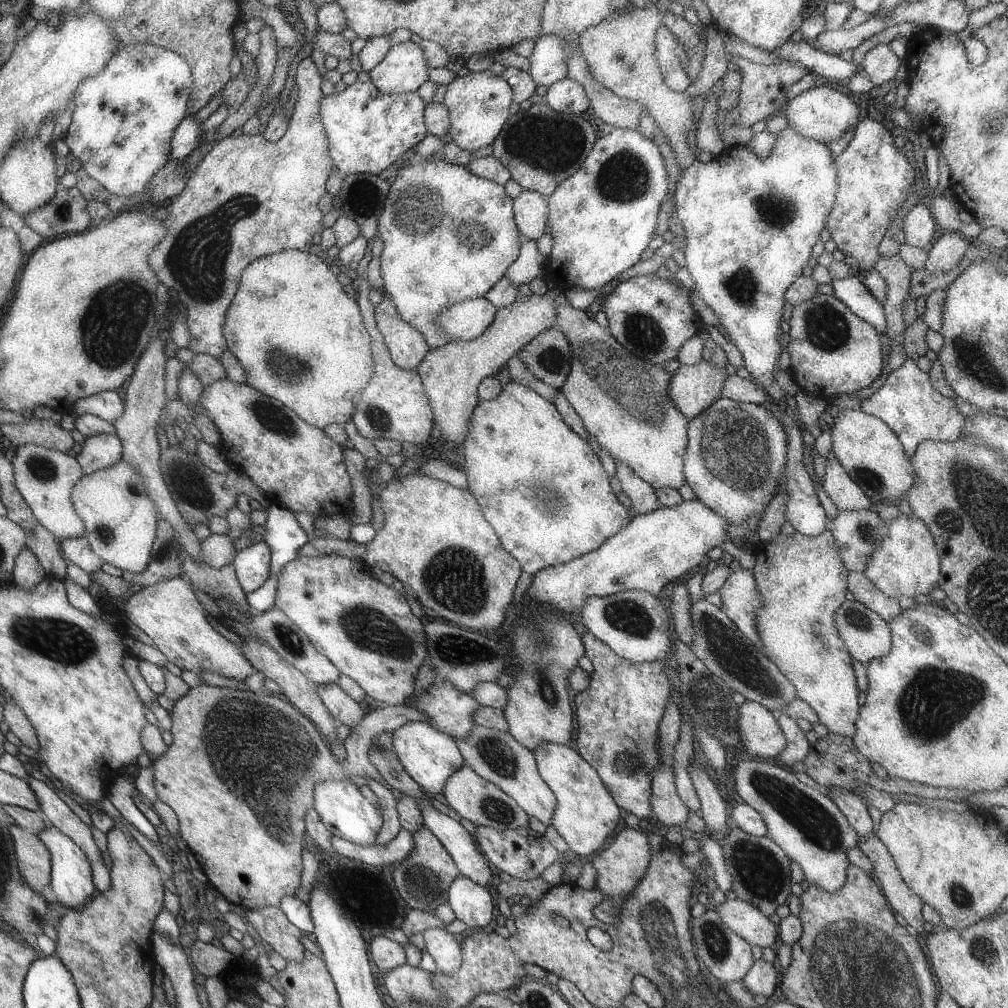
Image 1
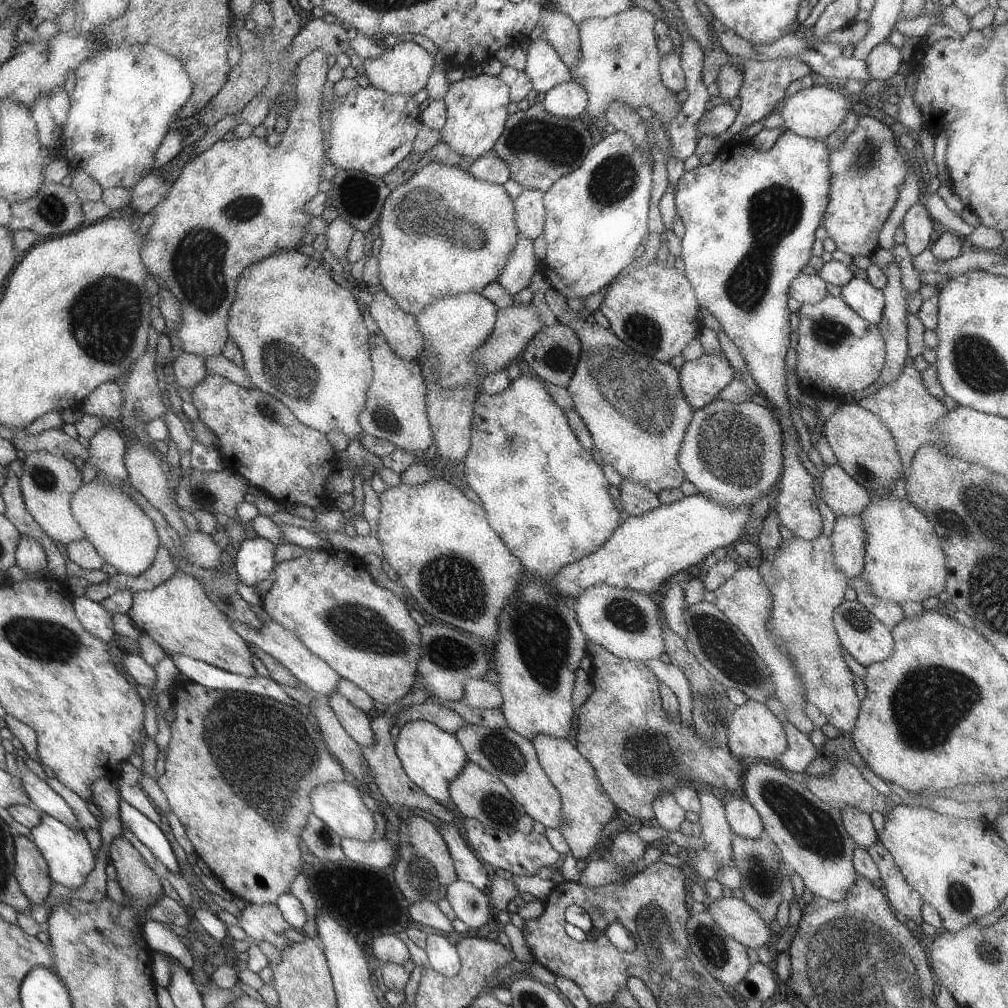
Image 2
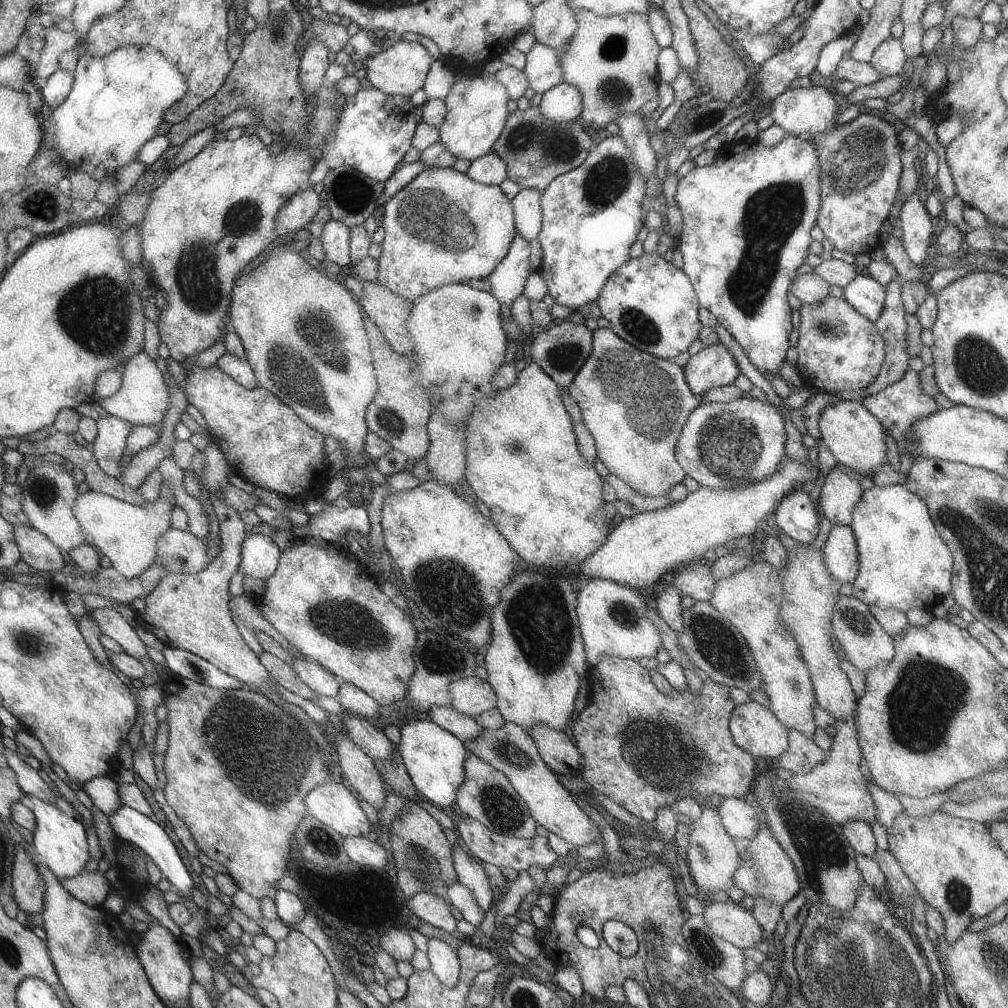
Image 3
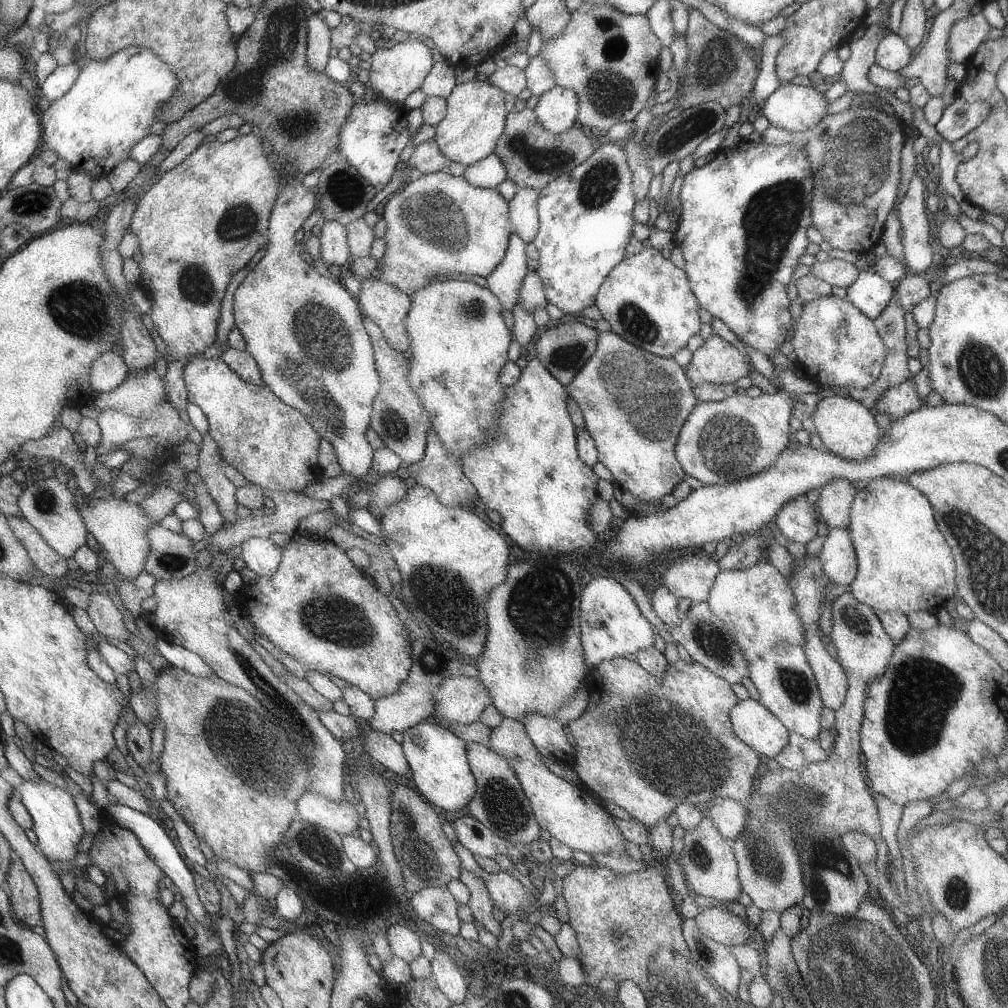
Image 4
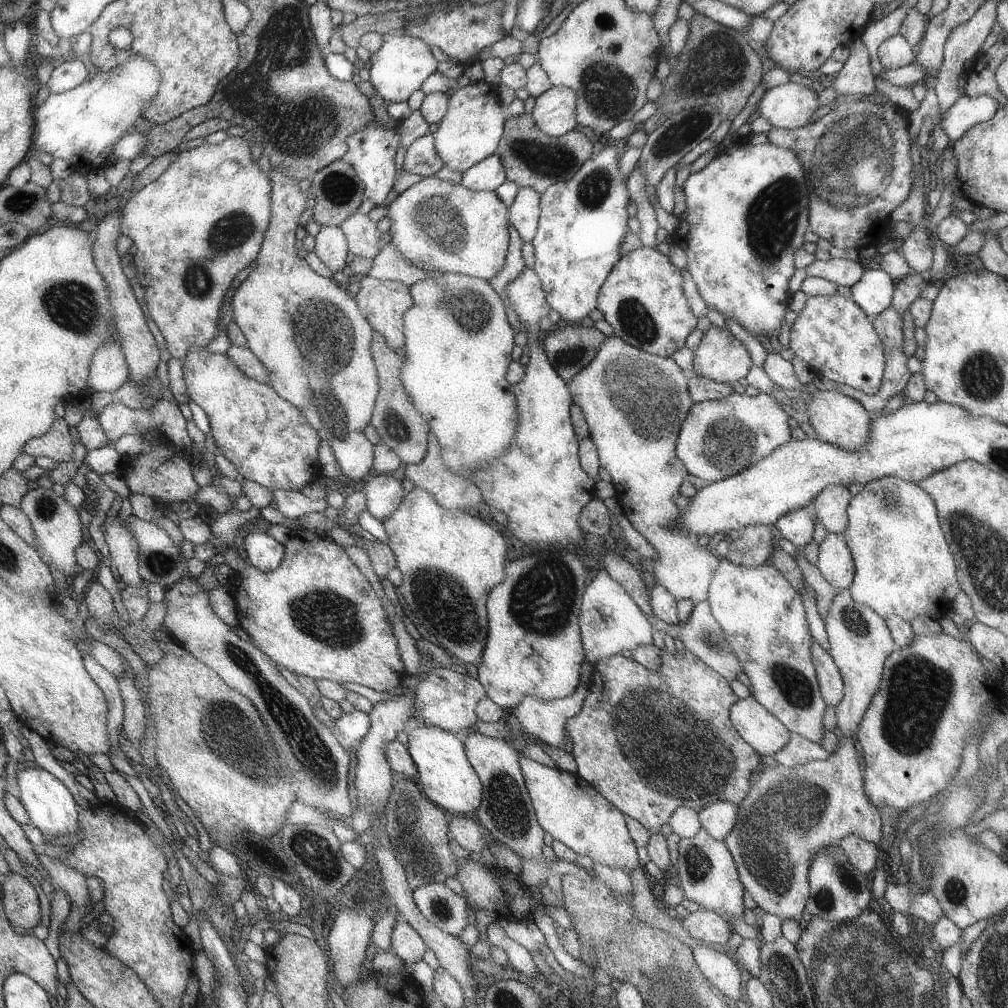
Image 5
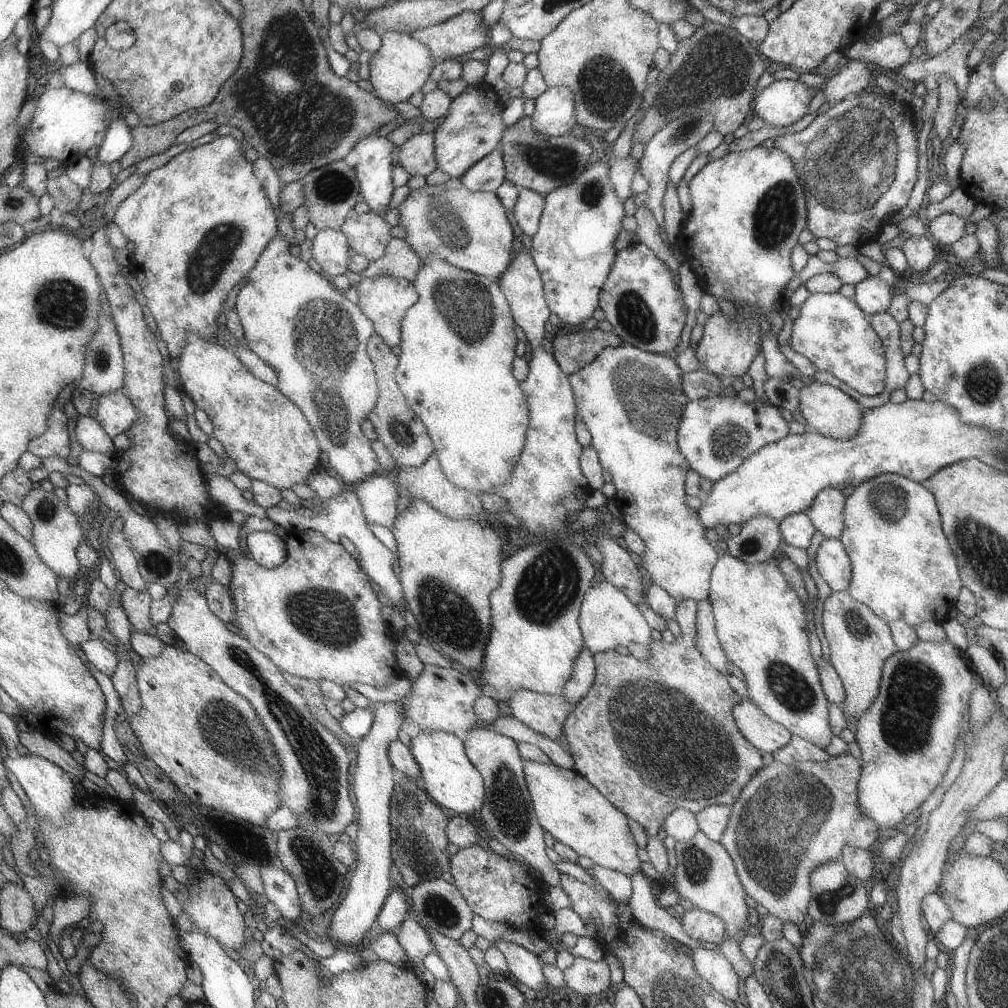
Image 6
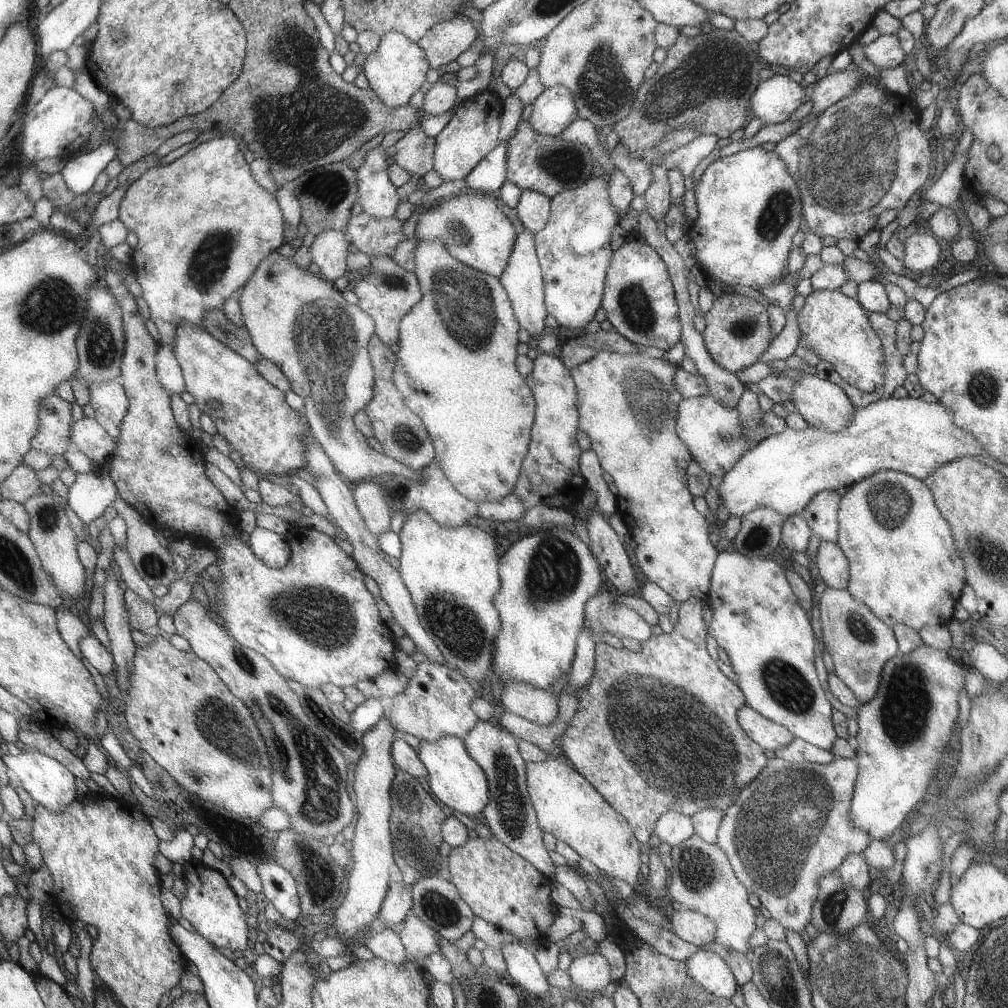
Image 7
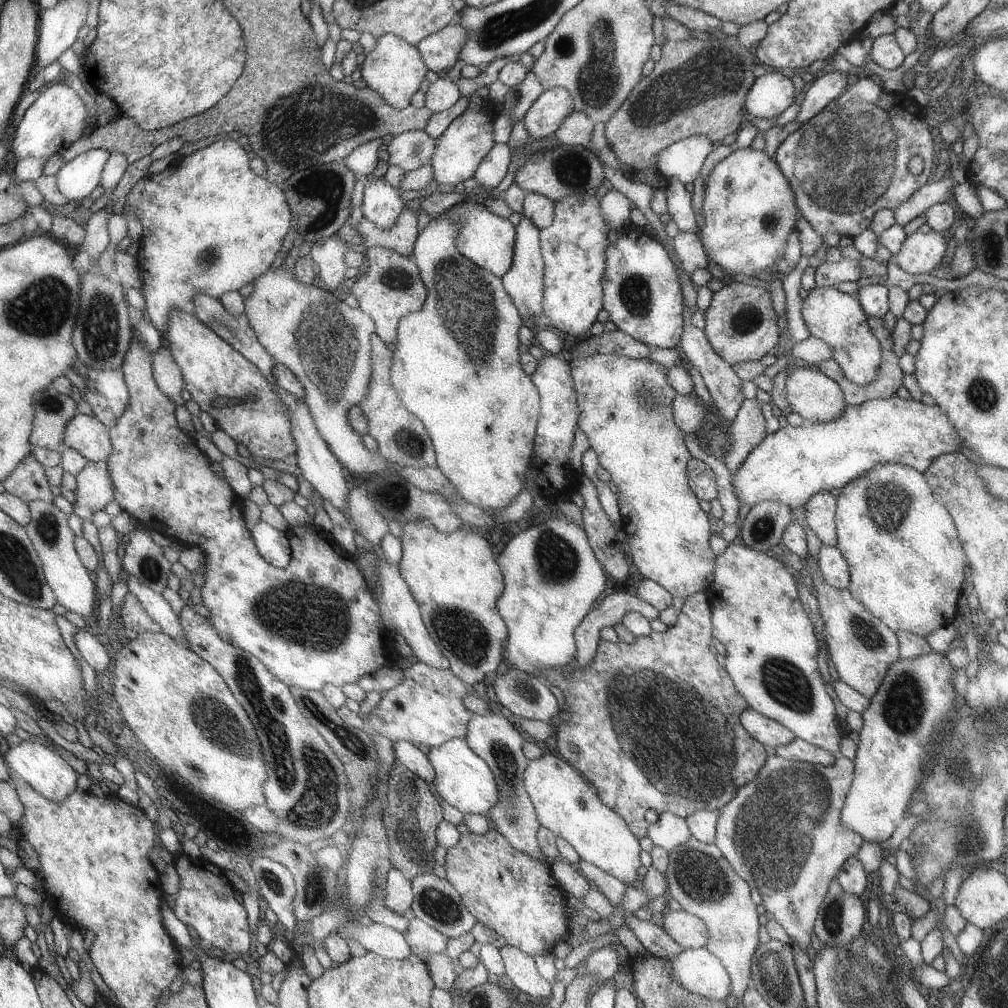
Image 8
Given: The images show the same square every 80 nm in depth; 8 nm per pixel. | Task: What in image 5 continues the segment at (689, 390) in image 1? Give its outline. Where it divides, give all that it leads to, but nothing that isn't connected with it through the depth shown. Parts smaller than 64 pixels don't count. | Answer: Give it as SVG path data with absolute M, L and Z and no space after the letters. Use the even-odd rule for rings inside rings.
M713 325L702 334L693 354L689 374L699 375L716 383L730 383L744 378L752 365L747 349L728 330L721 330Z

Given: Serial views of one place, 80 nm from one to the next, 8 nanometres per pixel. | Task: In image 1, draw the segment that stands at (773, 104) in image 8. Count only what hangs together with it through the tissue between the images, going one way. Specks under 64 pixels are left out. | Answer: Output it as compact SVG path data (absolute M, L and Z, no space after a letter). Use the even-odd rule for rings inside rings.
M825 84L823 86L812 86L795 98L787 100L784 115L787 119L787 125L791 125L804 137L811 137L824 145L837 142L848 134L853 136L859 123L857 106L845 94L833 90Z

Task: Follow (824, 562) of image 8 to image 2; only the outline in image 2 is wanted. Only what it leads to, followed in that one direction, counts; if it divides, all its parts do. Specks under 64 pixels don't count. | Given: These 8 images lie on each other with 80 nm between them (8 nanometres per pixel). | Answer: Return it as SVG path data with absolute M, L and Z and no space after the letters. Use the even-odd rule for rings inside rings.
M841 515L832 524L832 559L845 576L857 577L864 568L866 530L859 515Z

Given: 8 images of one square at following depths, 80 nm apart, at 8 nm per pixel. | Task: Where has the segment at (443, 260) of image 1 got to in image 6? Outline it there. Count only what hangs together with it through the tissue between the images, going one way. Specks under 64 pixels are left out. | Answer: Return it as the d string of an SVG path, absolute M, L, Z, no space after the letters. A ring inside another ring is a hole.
M421 183L420 187L409 191L409 196L397 207L399 212L399 225L404 229L406 235L405 239L411 250L421 259L429 255L435 255L440 257L441 260L447 261L450 265L453 265L456 269L461 271L469 271L470 273L489 277L490 279L497 280L497 278L503 274L505 268L510 263L510 248L512 247L512 240L514 239L513 230L507 221L507 214L505 214L506 208L501 204L499 197L495 192L491 191L470 191L465 187L447 189L442 185L429 185L429 183Z

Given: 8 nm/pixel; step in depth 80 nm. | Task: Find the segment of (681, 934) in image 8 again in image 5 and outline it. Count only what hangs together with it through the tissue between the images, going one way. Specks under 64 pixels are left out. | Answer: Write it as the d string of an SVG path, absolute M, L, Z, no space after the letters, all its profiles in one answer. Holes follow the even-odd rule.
M699 908L681 919L681 925L693 938L703 940L707 944L726 946L733 929L731 925L716 912Z

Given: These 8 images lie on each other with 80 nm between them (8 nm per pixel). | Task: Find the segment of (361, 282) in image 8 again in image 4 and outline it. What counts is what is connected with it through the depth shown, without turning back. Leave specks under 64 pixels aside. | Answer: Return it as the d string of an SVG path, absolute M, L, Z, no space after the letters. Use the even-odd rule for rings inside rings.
M370 278L362 280L362 289L357 296L357 300L360 301L365 316L373 319L376 325L382 329L384 335L388 338L389 344L399 352L408 352L410 338L406 320L411 310L411 296L405 291L386 283L381 278Z

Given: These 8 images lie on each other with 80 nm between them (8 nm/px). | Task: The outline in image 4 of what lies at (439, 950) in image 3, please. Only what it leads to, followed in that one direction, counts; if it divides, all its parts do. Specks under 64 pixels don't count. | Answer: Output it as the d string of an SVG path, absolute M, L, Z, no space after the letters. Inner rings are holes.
M434 951L430 960L430 974L440 992L455 1005L465 1000L467 982L447 953Z

